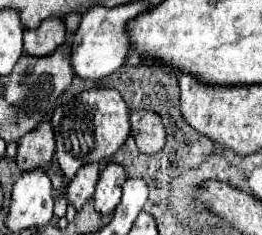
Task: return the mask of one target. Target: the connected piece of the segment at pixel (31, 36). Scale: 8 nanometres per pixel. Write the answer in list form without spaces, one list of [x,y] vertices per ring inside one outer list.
[[[45,19],[37,29],[25,31],[23,53],[35,57],[47,57],[65,41],[65,25],[61,19]]]

